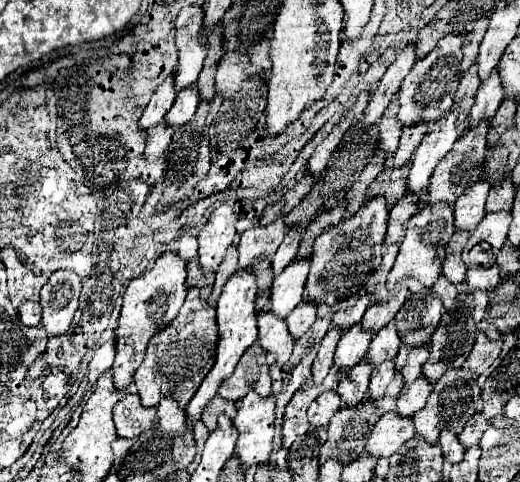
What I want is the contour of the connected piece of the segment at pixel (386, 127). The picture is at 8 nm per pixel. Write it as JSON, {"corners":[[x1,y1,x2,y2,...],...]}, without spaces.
{"corners":[[393,99,389,107,385,109,383,117,379,119,379,147,385,151,387,161,391,161,391,155,395,153,401,137,401,125,397,123,397,101]]}

